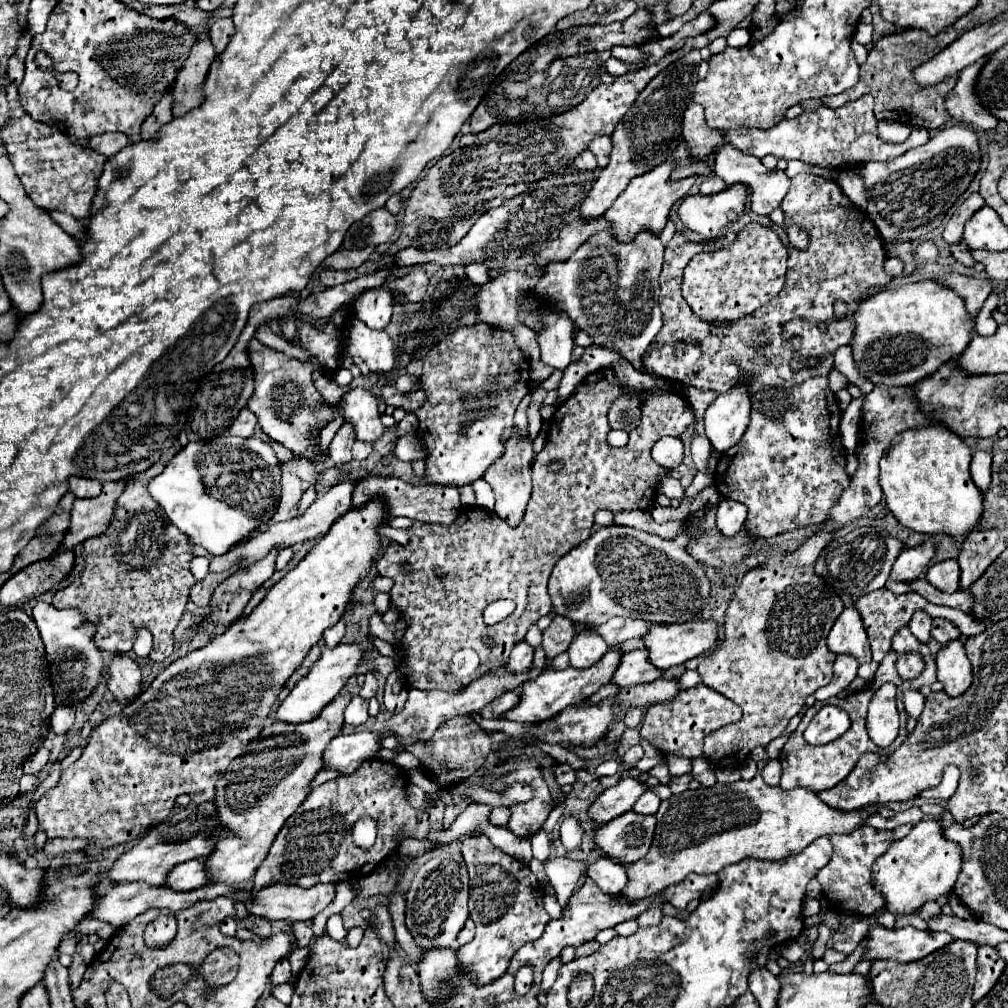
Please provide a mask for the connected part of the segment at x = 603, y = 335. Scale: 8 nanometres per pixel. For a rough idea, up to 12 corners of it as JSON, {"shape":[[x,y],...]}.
{"shape":[[609,230],[533,294],[637,370],[663,326],[663,244]]}

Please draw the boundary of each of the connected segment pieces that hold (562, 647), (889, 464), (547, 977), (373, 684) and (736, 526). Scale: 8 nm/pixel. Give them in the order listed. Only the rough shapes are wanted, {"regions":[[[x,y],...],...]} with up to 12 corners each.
{"regions":[[[553,614],[541,642],[547,660],[565,652],[575,624]],[[943,424],[881,458],[887,508],[915,532],[967,536],[983,494]],[[553,958],[543,970],[541,988],[547,992],[557,974],[561,958]],[[373,672],[365,674],[359,696],[369,700],[375,696],[377,678]],[[721,500],[717,528],[737,534],[747,518],[745,504]]]}

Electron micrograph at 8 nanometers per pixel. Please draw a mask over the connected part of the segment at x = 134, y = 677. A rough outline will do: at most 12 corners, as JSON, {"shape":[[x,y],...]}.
{"shape":[[115,654],[107,666],[107,688],[121,704],[139,694],[141,670]]}

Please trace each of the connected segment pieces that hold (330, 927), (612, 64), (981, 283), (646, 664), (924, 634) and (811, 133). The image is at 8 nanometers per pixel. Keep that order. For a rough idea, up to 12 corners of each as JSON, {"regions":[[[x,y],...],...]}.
{"regions":[[[332,915],[327,920],[326,931],[332,939],[342,940],[347,930],[342,916]],[[615,58],[607,60],[607,72],[613,76],[629,72],[627,66]],[[951,272],[937,282],[963,298],[971,320],[991,294],[985,278]],[[631,650],[611,682],[635,686],[663,676],[647,650]],[[917,610],[909,630],[921,640],[931,640],[931,616]],[[873,98],[819,106],[769,130],[723,130],[745,154],[841,168],[887,162],[930,138],[877,136]]]}

